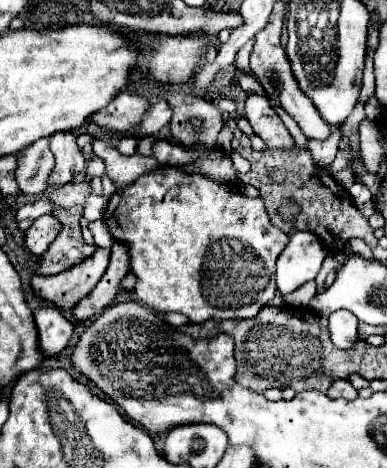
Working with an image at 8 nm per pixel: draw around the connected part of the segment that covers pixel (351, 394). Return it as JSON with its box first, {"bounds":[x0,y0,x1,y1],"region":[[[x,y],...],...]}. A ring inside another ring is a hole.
{"bounds":[327,379,357,399],"region":[[[337,379],[337,381],[331,383],[327,397],[331,397],[331,399],[339,399],[339,397],[355,399],[355,397],[357,397],[357,389],[353,389],[353,385],[351,385],[349,381],[345,381],[345,379]]]}

